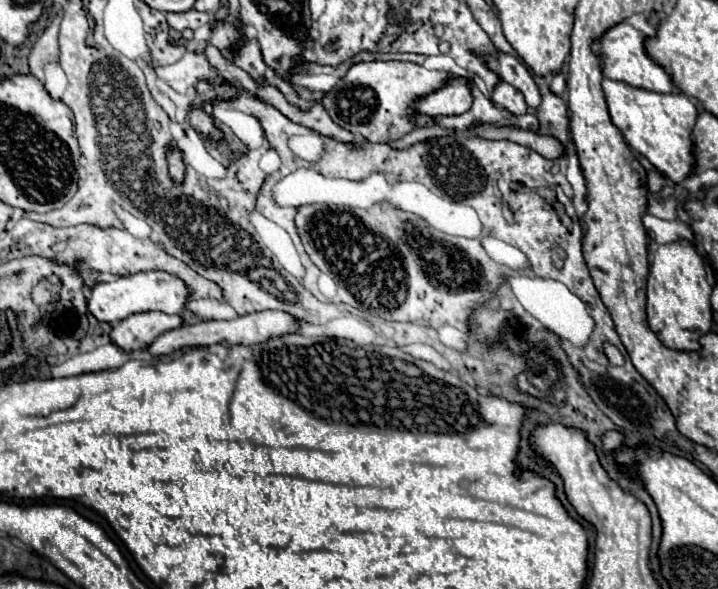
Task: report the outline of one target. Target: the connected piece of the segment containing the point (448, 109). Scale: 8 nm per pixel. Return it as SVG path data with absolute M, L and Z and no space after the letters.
M452 76L444 88L432 92L426 98L420 98L416 102L416 110L420 114L428 114L428 116L454 116L460 112L466 112L472 106L472 94L468 88L468 78L464 76Z

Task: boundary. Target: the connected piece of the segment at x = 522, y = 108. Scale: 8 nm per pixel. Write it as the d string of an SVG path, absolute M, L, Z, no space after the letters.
M500 82L492 90L492 96L490 98L492 98L494 104L500 104L502 108L508 108L510 112L516 112L516 114L524 114L528 110L526 108L526 102L524 102L524 96L520 96L520 90L512 88L506 82Z

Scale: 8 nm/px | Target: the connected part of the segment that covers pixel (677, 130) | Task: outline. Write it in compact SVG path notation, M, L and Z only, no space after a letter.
M610 78L602 80L602 88L606 94L612 124L622 132L628 146L656 164L660 172L668 172L672 182L682 182L688 178L684 176L684 172L692 168L692 156L688 156L688 132L692 132L692 124L696 124L698 116L690 98L680 92L650 92Z

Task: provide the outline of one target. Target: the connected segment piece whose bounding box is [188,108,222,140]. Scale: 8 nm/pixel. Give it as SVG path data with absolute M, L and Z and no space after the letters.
M192 108L188 112L188 122L192 124L192 128L200 134L206 134L210 140L220 140L222 138L222 132L214 126L214 120L210 114L206 114L204 110L200 108Z

